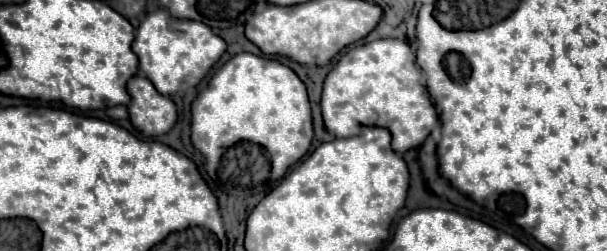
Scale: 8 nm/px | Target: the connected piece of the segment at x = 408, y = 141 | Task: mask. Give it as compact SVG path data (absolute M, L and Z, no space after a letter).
M378 39L350 49L326 75L320 107L324 127L334 137L354 137L366 125L386 127L392 135L392 151L396 153L420 147L438 123L438 113L420 83L414 53L400 39Z

